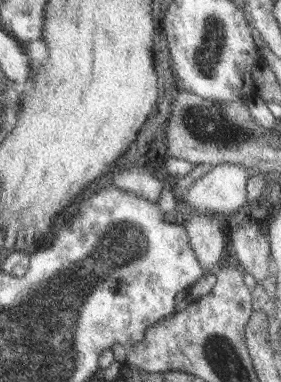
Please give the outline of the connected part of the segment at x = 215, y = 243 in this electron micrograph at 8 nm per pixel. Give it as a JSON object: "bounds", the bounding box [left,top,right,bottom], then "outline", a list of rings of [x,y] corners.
{"bounds":[183,215,229,273],"outline":[[[196,215],[183,223],[187,236],[198,258],[200,265],[206,272],[216,273],[220,265],[229,257],[226,235],[220,223],[213,215]]]}

